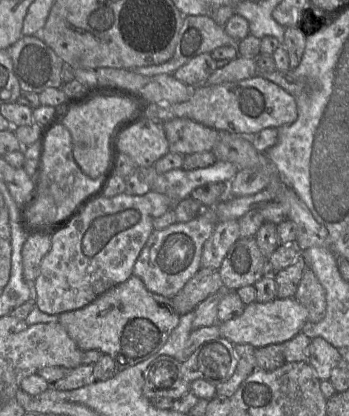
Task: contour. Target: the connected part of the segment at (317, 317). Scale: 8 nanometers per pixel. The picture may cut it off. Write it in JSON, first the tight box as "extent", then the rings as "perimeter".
{"extent":[294,267,325,323],"perimeter":[[[308,267],[305,268],[294,298],[307,309],[308,323],[318,323],[325,316],[325,290]]]}

